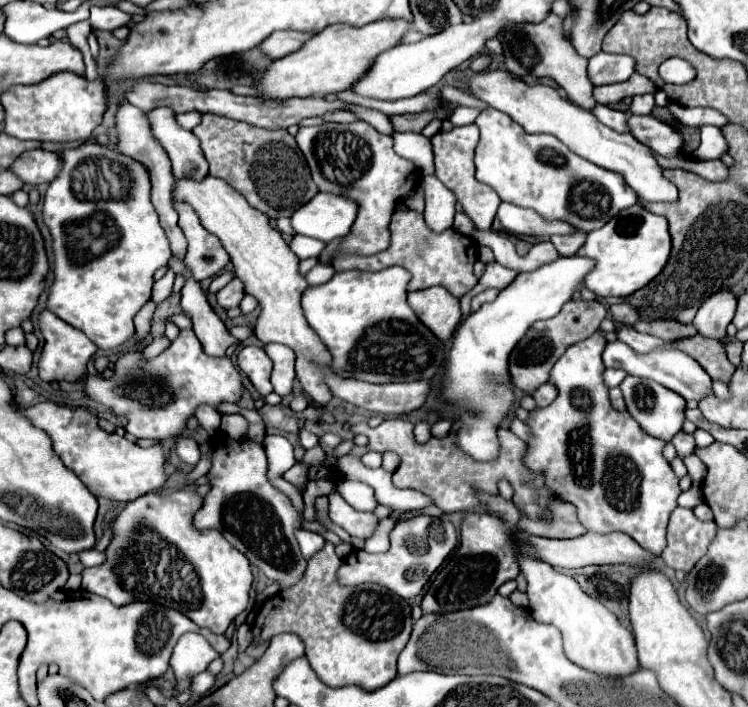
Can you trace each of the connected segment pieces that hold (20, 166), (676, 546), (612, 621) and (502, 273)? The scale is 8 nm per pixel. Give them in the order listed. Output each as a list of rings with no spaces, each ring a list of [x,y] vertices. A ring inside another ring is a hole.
[[[28,150],[16,158],[16,162],[8,168],[16,174],[24,184],[38,186],[44,182],[52,182],[60,170],[60,156],[56,152],[46,150]]]
[[[676,508],[668,524],[668,546],[662,552],[662,560],[674,568],[690,572],[694,564],[706,554],[710,542],[716,536],[714,522],[702,522],[690,508]]]
[[[526,544],[520,550],[520,568],[528,580],[526,594],[530,600],[532,618],[536,622],[552,624],[562,632],[564,652],[570,662],[584,670],[592,670],[594,674],[612,678],[622,678],[624,674],[632,674],[632,670],[640,668],[632,632],[626,630],[602,602],[586,596],[572,576],[558,574],[550,564],[536,560],[534,552]]]
[[[486,262],[486,272],[484,276],[478,280],[478,286],[472,290],[472,294],[482,292],[484,288],[504,288],[506,284],[510,284],[516,278],[514,270],[508,270],[504,266],[500,266],[498,262]]]

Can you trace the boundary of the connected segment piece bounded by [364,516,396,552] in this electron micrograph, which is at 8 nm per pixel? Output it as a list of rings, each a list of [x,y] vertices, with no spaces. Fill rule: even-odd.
[[[392,516],[380,520],[378,530],[374,532],[372,538],[366,540],[364,550],[366,552],[386,552],[390,547],[389,533],[394,528],[394,524],[396,524],[396,518],[392,518]]]

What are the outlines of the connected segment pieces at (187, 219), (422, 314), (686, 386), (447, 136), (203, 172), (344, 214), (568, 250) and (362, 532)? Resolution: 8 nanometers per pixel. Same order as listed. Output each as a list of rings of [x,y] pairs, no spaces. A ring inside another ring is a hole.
[[[174,198],[174,208],[180,216],[178,226],[182,228],[186,240],[188,240],[188,252],[184,258],[186,272],[194,280],[212,278],[230,260],[224,246],[220,244],[218,238],[214,238],[214,234],[210,234],[208,230],[202,228],[200,218],[198,218],[196,210],[192,210],[192,206],[188,206],[186,202],[178,202]]]
[[[440,286],[410,292],[408,304],[412,306],[420,322],[424,322],[424,326],[428,326],[428,330],[432,330],[436,338],[440,338],[440,342],[446,342],[462,320],[458,298],[454,298],[446,288]]]
[[[614,340],[606,344],[602,352],[602,360],[606,368],[620,368],[638,378],[650,378],[662,384],[664,388],[680,394],[685,400],[700,400],[712,392],[712,378],[706,374],[706,370],[694,358],[690,358],[672,346],[664,346],[664,350],[652,350],[652,354],[636,354],[628,344]],[[622,362],[624,362],[624,368],[622,368]]]
[[[468,124],[466,126],[454,127],[452,132],[438,132],[432,138],[432,146],[434,146],[436,178],[448,190],[452,190],[452,194],[456,196],[456,202],[464,208],[464,212],[470,216],[474,226],[478,230],[488,230],[492,226],[492,220],[494,220],[496,210],[498,210],[502,200],[498,198],[498,194],[490,186],[480,184],[474,178],[474,148],[478,144],[479,136],[478,126],[476,124]]]
[[[158,108],[146,114],[154,138],[164,146],[172,160],[172,172],[176,178],[202,180],[208,176],[208,162],[200,150],[198,138],[176,124],[174,112],[170,108]]]
[[[320,192],[316,198],[312,198],[312,202],[300,206],[300,210],[292,214],[290,224],[296,234],[332,242],[350,232],[354,218],[356,204],[352,200]]]
[[[572,232],[568,236],[552,236],[550,242],[556,246],[556,250],[562,254],[562,256],[572,256],[578,252],[578,248],[584,244],[586,240],[586,234],[584,232]]]
[[[332,492],[328,500],[330,500],[330,506],[328,506],[330,520],[342,526],[350,536],[366,540],[366,526],[378,526],[378,518],[374,516],[374,512],[364,514],[354,510],[338,492]]]

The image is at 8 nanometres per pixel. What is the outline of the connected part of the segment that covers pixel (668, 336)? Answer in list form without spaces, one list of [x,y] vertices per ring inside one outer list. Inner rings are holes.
[[[656,320],[656,322],[636,322],[640,324],[640,332],[644,334],[652,334],[656,338],[660,338],[662,342],[666,344],[672,344],[676,340],[682,340],[682,338],[690,338],[690,336],[696,336],[698,332],[694,330],[692,324],[680,324],[680,322],[674,322],[674,320]]]

